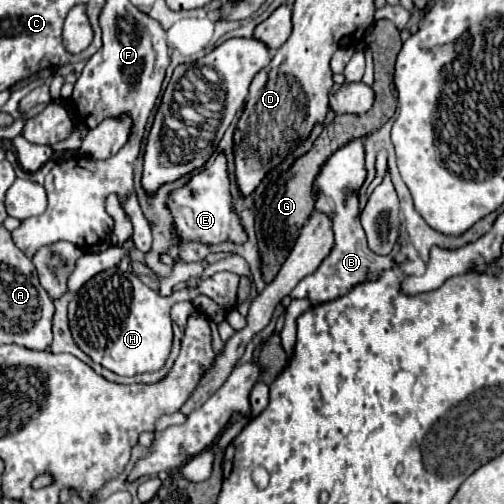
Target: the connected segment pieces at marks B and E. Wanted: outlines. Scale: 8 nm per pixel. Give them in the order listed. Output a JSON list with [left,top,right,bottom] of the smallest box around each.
[[290,139,394,305],[168,151,248,245]]

